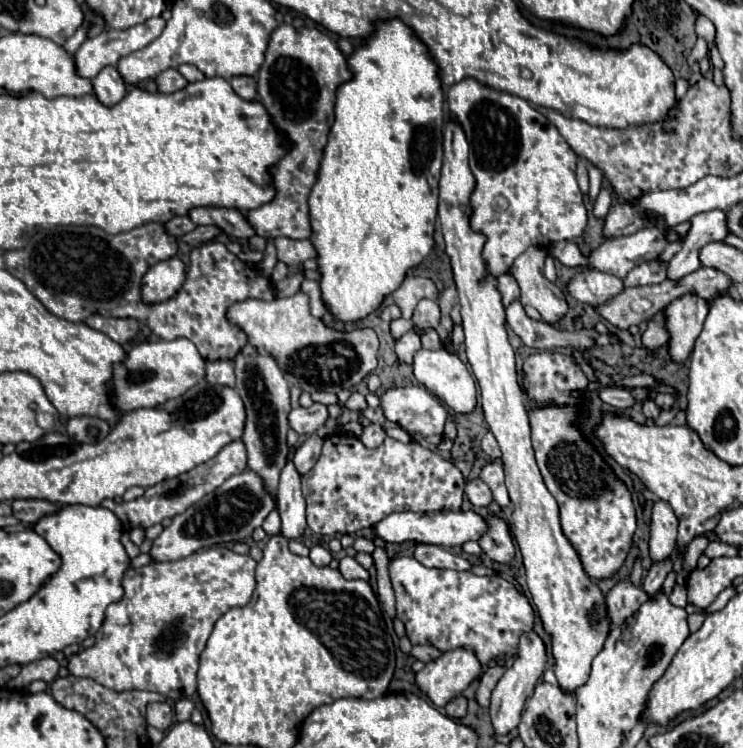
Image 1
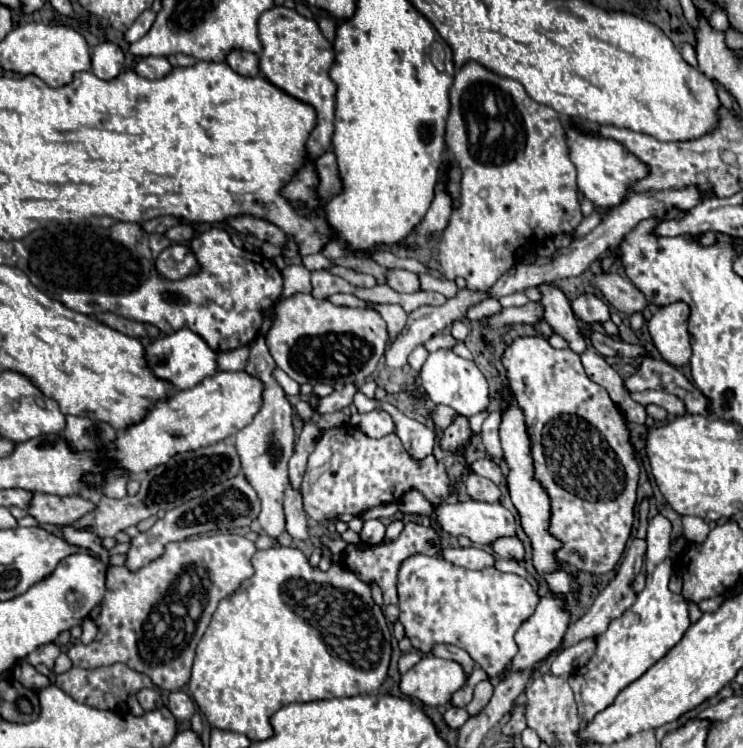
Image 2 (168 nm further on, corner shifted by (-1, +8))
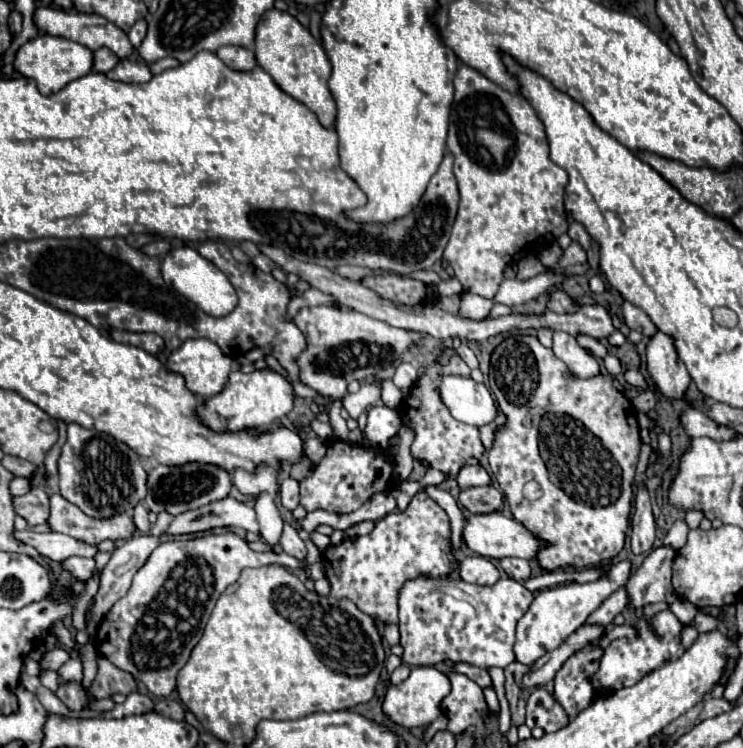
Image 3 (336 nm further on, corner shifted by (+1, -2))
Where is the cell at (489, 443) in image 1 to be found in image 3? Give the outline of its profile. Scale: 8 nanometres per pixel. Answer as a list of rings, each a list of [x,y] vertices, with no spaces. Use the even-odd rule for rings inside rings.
[[[514,335],[512,339],[504,339],[502,343],[496,345],[496,349],[492,351],[492,365],[490,365],[490,389],[496,395],[496,401],[502,409],[502,413],[508,417],[508,423],[504,427],[498,429],[494,447],[488,451],[488,459],[490,459],[490,467],[494,473],[494,479],[498,481],[500,489],[504,491],[510,511],[514,515],[516,521],[520,521],[522,525],[526,525],[536,537],[550,541],[552,545],[542,549],[538,553],[538,563],[542,569],[552,571],[556,567],[588,567],[588,565],[600,565],[604,561],[614,559],[622,547],[624,547],[624,539],[626,539],[626,531],[628,531],[628,517],[630,517],[630,507],[633,502],[633,482],[636,473],[636,463],[638,463],[638,455],[640,455],[640,435],[638,435],[638,419],[636,413],[632,415],[632,403],[630,399],[626,399],[624,393],[616,391],[612,387],[612,379],[576,379],[568,373],[568,369],[564,369],[564,363],[552,353],[552,349],[544,347],[534,335]],[[528,481],[536,481],[542,489],[542,497],[538,499],[526,499],[524,495],[524,485]]]

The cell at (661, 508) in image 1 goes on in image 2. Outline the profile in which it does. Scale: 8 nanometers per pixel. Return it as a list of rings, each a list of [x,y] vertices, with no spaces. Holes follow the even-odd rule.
[[[656,515],[648,523],[648,551],[646,551],[646,587],[642,593],[638,593],[636,603],[616,621],[610,623],[610,627],[596,637],[596,651],[590,657],[590,661],[576,669],[568,681],[574,691],[574,699],[578,703],[578,715],[582,721],[592,721],[596,713],[604,711],[612,701],[618,697],[618,693],[640,679],[656,661],[660,661],[684,635],[684,631],[690,627],[688,619],[688,603],[682,595],[674,595],[668,589],[670,575],[674,571],[676,555],[670,547],[672,543],[672,523],[664,515]]]

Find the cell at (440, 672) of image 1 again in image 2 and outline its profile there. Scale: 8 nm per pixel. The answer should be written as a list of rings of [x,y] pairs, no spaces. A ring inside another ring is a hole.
[[[424,655],[410,671],[402,675],[400,689],[404,695],[416,697],[426,705],[446,705],[454,691],[466,681],[466,673],[460,663]]]

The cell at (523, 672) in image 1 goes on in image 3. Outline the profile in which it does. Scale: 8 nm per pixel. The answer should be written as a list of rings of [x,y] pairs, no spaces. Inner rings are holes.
[[[624,559],[616,565],[612,565],[608,575],[600,577],[598,581],[582,583],[582,585],[566,583],[566,585],[558,585],[558,587],[540,591],[534,597],[528,611],[524,613],[524,617],[518,621],[516,645],[514,645],[516,661],[520,661],[524,665],[532,665],[544,653],[554,651],[558,645],[562,645],[566,641],[566,635],[572,635],[586,621],[586,617],[602,605],[604,599],[608,599],[614,591],[618,591],[618,587],[626,585],[626,581],[630,577],[630,569],[632,569],[632,563],[628,559]]]

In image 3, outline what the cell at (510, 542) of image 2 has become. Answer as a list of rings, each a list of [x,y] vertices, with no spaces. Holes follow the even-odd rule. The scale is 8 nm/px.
[[[506,557],[506,559],[500,559],[500,565],[506,571],[506,575],[514,581],[526,581],[530,577],[530,565],[526,559]]]

